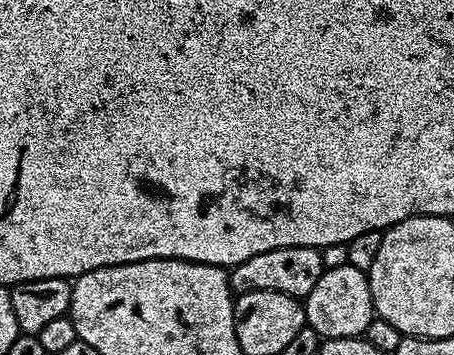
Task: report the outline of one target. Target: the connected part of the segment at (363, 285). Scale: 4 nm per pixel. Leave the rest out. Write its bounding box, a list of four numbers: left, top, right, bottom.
[305,263,375,339]

